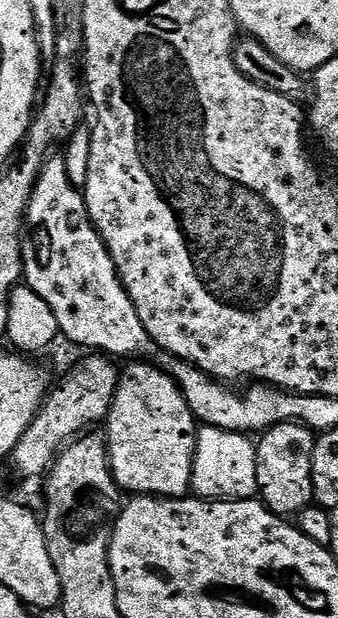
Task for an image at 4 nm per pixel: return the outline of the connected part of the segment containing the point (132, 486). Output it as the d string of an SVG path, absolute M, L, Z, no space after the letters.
M129 361L126 367L120 368L118 377L118 387L114 394L113 403L110 406L107 418L107 426L109 425L109 435L107 434L107 446L109 448L109 467L113 470L113 480L117 482L118 488L122 492L132 493L134 496L152 495L154 497L185 497L190 494L191 484L193 481L193 457L196 453L197 433L199 430L199 422L193 411L187 405L187 401L183 397L181 387L171 378L167 371L162 371L160 366L151 364L149 361Z

